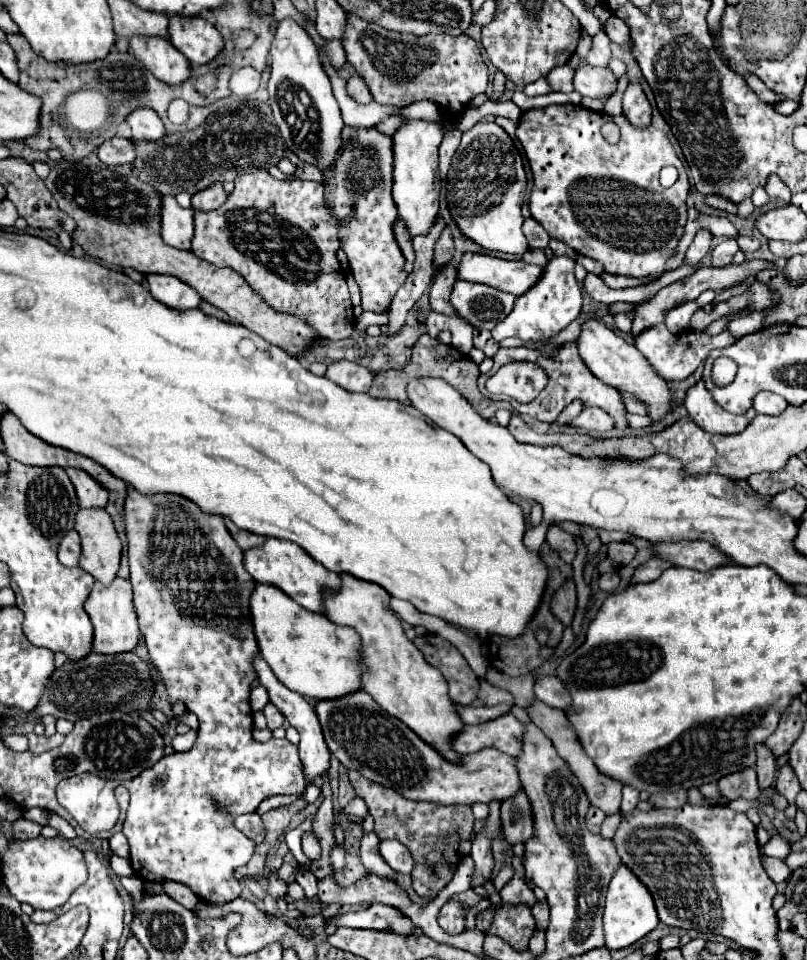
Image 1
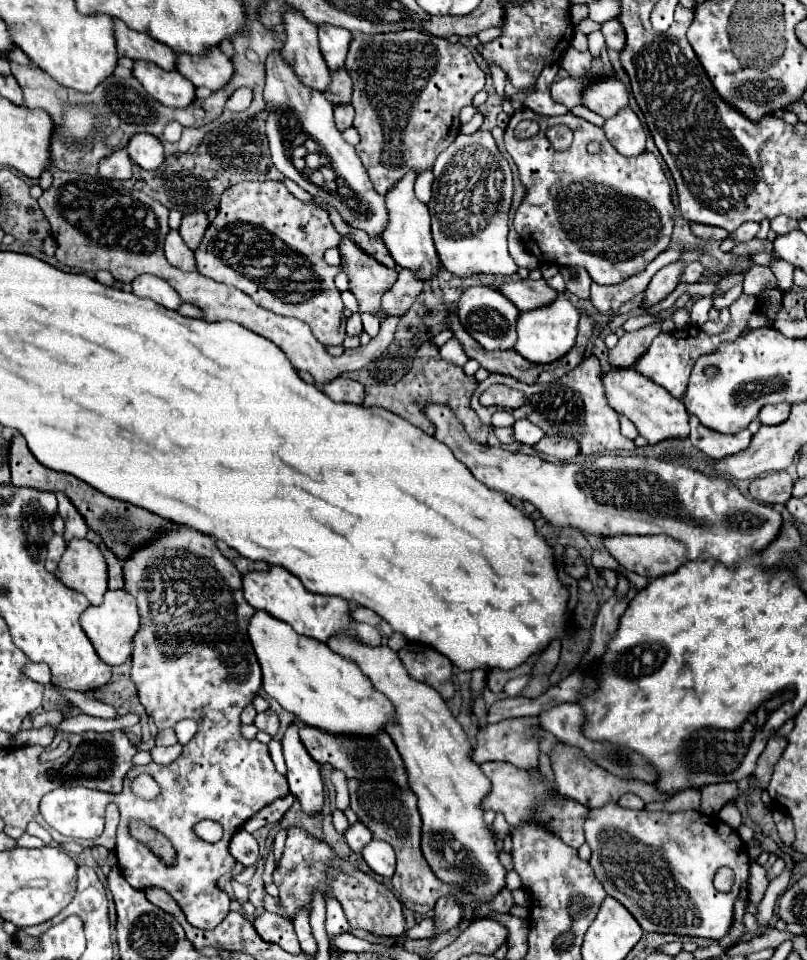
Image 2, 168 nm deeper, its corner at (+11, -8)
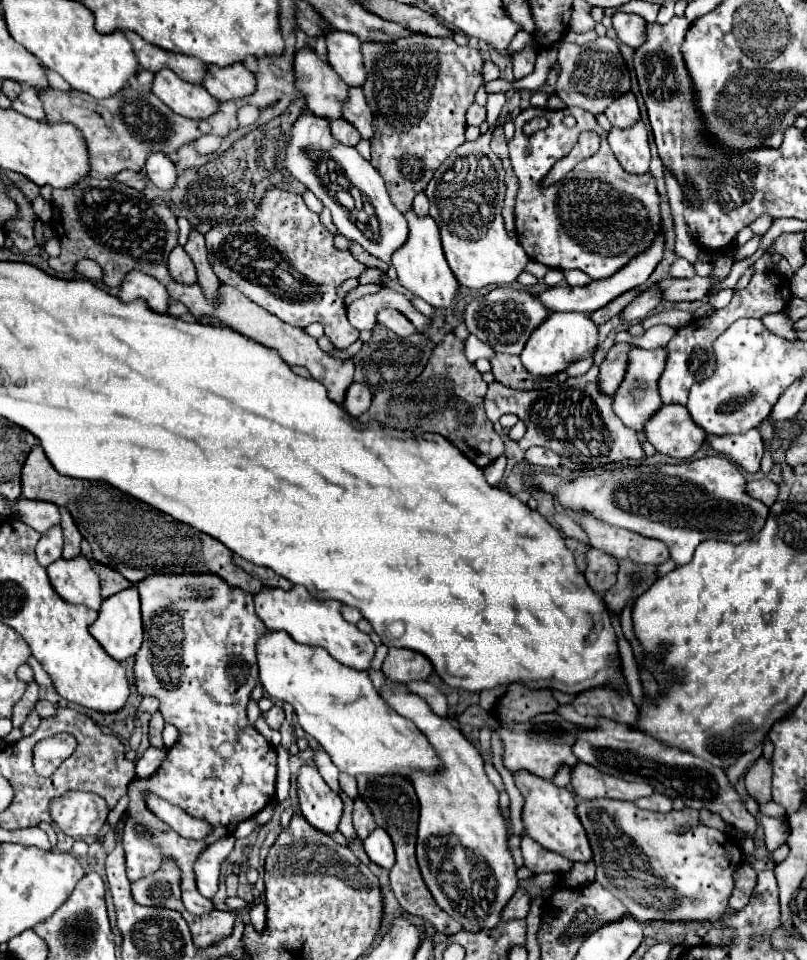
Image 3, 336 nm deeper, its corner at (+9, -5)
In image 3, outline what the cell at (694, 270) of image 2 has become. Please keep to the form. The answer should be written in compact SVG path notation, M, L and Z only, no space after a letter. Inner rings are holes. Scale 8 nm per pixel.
M676 259L670 267L670 277L676 277L676 279L684 279L684 277L694 277L694 265L688 263L686 259Z

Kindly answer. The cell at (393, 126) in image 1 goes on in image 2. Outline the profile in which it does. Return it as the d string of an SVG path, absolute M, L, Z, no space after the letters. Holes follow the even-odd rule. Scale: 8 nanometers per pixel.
M420 30L378 36L354 34L346 70L354 82L354 128L360 132L356 154L382 196L408 170L424 172L434 166L436 156L460 132L460 110L470 106L476 92L484 88L484 72L464 44L450 44Z

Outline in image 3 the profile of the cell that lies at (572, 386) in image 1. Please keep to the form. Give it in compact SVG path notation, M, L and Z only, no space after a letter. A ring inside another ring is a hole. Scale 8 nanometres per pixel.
M598 367L582 377L568 379L550 389L542 391L514 391L502 383L490 383L484 399L486 415L496 423L504 413L514 413L526 423L526 435L520 441L520 447L526 451L534 445L548 447L560 455L560 465L568 471L582 471L604 467L616 461L642 461L646 457L636 431L630 431L612 411L612 399L602 395L598 385Z

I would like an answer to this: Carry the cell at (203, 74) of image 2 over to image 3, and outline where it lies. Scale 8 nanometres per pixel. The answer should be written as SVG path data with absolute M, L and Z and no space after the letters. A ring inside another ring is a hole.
M242 63L230 67L210 67L206 71L204 89L218 101L242 99L254 93L256 77Z

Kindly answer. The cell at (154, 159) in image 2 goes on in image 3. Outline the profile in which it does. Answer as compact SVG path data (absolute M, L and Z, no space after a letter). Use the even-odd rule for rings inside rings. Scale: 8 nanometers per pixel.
M152 153L148 157L146 175L158 189L164 189L164 191L170 191L170 187L174 187L178 177L174 163L164 153Z

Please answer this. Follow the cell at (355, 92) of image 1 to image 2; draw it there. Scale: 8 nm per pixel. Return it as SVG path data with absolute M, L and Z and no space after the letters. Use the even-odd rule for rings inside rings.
M334 106L334 120L336 120L336 128L338 130L350 128L352 120L354 120L352 106Z

